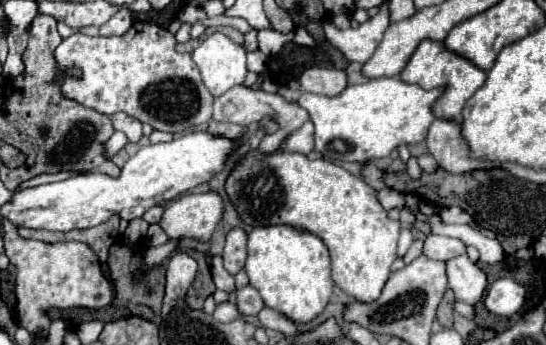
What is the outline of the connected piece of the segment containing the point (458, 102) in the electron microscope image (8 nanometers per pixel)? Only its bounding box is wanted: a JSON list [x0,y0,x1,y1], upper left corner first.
[400,39,486,123]

